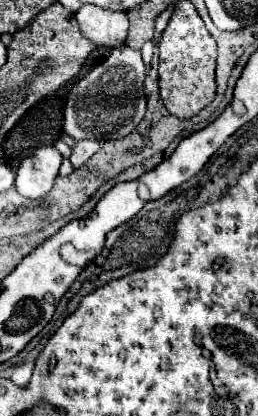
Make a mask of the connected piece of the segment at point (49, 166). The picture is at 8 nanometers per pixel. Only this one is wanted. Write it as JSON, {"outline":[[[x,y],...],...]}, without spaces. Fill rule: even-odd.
{"outline":[[[40,147],[34,155],[26,157],[16,173],[16,189],[28,199],[44,197],[58,177],[62,155],[54,147]]]}

